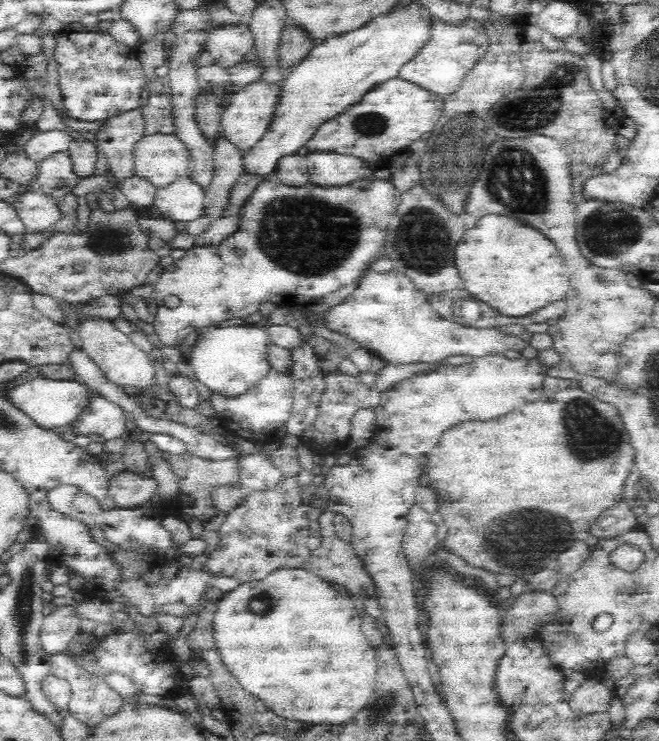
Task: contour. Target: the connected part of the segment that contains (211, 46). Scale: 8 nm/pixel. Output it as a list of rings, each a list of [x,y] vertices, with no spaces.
[[[248,23],[212,24],[209,26],[205,49],[215,64],[230,68],[244,61],[253,48],[254,40]]]

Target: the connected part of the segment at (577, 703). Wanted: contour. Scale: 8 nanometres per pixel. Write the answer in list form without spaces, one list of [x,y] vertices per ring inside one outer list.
[[[599,678],[586,679],[571,694],[568,700],[571,709],[580,717],[596,712],[606,712],[615,693],[612,689],[608,689],[604,683],[606,683],[606,680]]]

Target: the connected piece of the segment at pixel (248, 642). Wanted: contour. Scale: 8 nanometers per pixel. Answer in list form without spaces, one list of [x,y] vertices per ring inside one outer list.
[[[302,567],[293,569],[278,569],[274,570],[262,578],[262,580],[254,580],[240,584],[236,590],[232,590],[223,595],[216,601],[216,612],[213,618],[213,637],[216,643],[215,655],[220,656],[223,664],[228,668],[242,684],[242,688],[260,698],[266,705],[268,710],[271,710],[276,716],[282,716],[286,720],[298,720],[298,722],[306,722],[311,725],[321,724],[344,724],[351,718],[354,718],[356,712],[360,712],[374,692],[374,684],[376,678],[376,659],[375,650],[366,646],[366,635],[362,632],[360,614],[354,609],[354,604],[350,596],[338,593],[330,585],[330,582],[324,578],[320,578],[313,572],[304,570]]]

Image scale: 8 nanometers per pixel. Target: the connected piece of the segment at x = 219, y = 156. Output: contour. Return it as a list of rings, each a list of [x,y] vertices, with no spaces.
[[[219,134],[213,146],[213,179],[205,196],[205,214],[211,220],[220,218],[228,204],[232,186],[242,174],[244,152]]]

